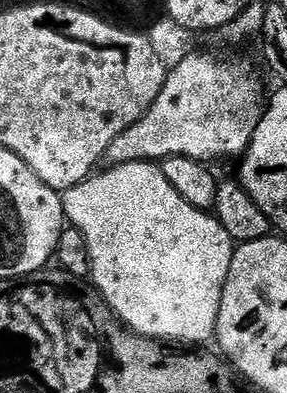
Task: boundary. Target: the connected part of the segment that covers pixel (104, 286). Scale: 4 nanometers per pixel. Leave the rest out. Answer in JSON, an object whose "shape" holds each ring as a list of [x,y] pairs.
{"shape":[[[132,161],[102,168],[75,187],[64,190],[63,200],[66,222],[78,229],[87,243],[92,283],[105,298],[108,308],[132,332],[169,343],[201,341],[216,334],[221,296],[231,271],[235,242],[216,216],[191,207],[191,203],[167,183],[160,164]]]}

